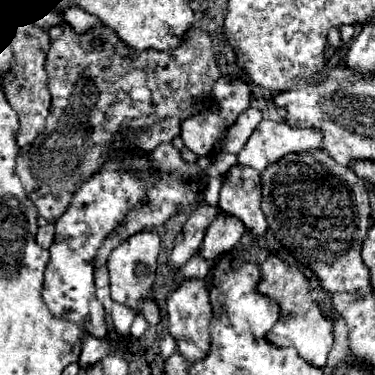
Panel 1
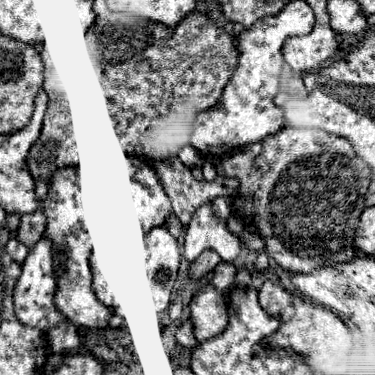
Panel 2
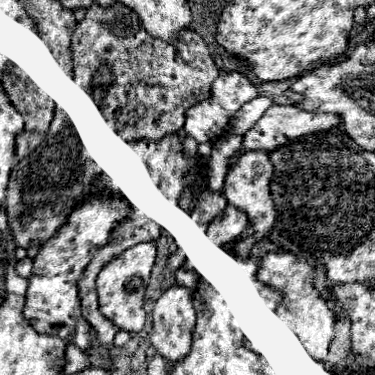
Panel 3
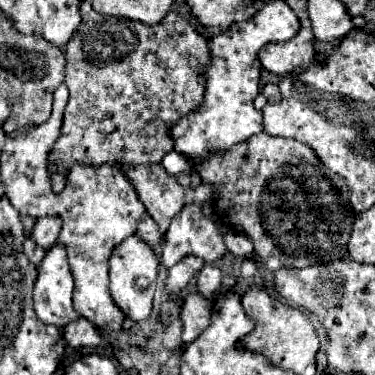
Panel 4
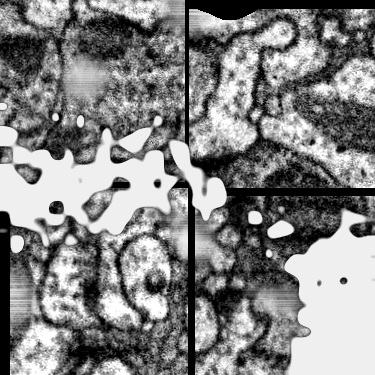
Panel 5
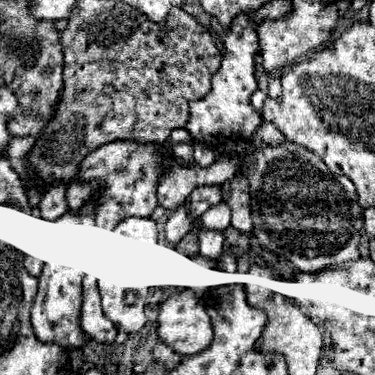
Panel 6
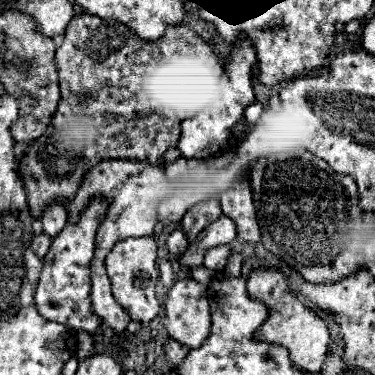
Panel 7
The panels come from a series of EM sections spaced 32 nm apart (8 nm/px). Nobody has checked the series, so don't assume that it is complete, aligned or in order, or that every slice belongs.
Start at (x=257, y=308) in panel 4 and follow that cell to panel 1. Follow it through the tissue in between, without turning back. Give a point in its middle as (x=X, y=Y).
(x=302, y=323)

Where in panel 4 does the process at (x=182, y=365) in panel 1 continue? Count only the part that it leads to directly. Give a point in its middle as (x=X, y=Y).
(x=173, y=339)

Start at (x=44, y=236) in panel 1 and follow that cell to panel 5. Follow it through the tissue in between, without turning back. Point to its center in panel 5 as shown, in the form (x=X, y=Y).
(x=41, y=252)

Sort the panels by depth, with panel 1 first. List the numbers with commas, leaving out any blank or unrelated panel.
1, 3, 7, 6, 5, 2, 4

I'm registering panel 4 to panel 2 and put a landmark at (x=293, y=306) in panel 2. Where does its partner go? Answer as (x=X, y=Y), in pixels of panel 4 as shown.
(x=273, y=307)

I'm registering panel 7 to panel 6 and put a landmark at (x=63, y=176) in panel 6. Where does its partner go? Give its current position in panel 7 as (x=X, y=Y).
(x=62, y=188)

